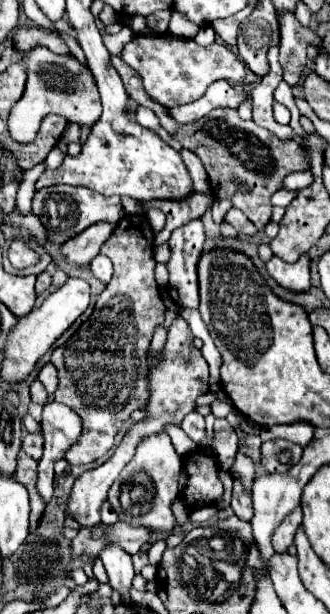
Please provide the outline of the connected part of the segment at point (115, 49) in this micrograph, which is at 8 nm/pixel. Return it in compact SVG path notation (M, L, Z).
M123 28L119 34L113 36L103 36L103 44L109 50L111 56L119 56L119 52L123 50L123 46L127 44L127 40L133 38L133 30L131 28Z

